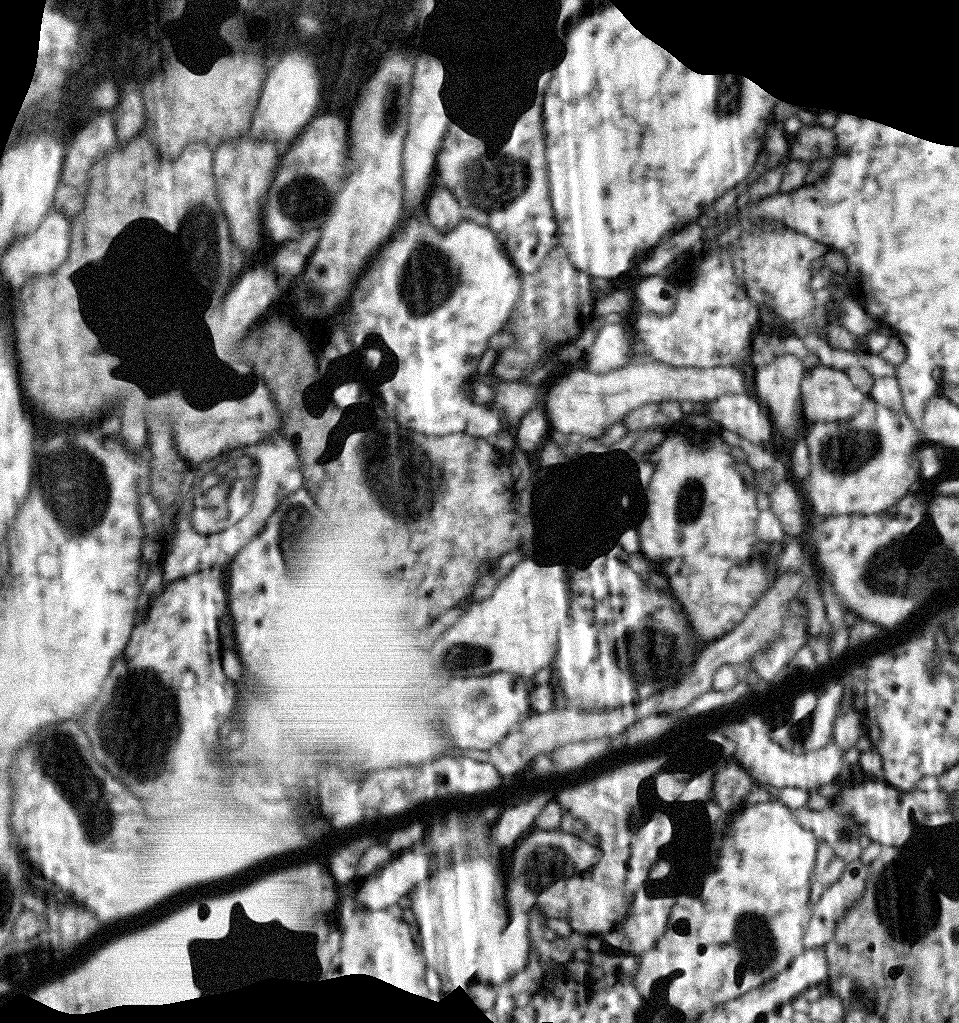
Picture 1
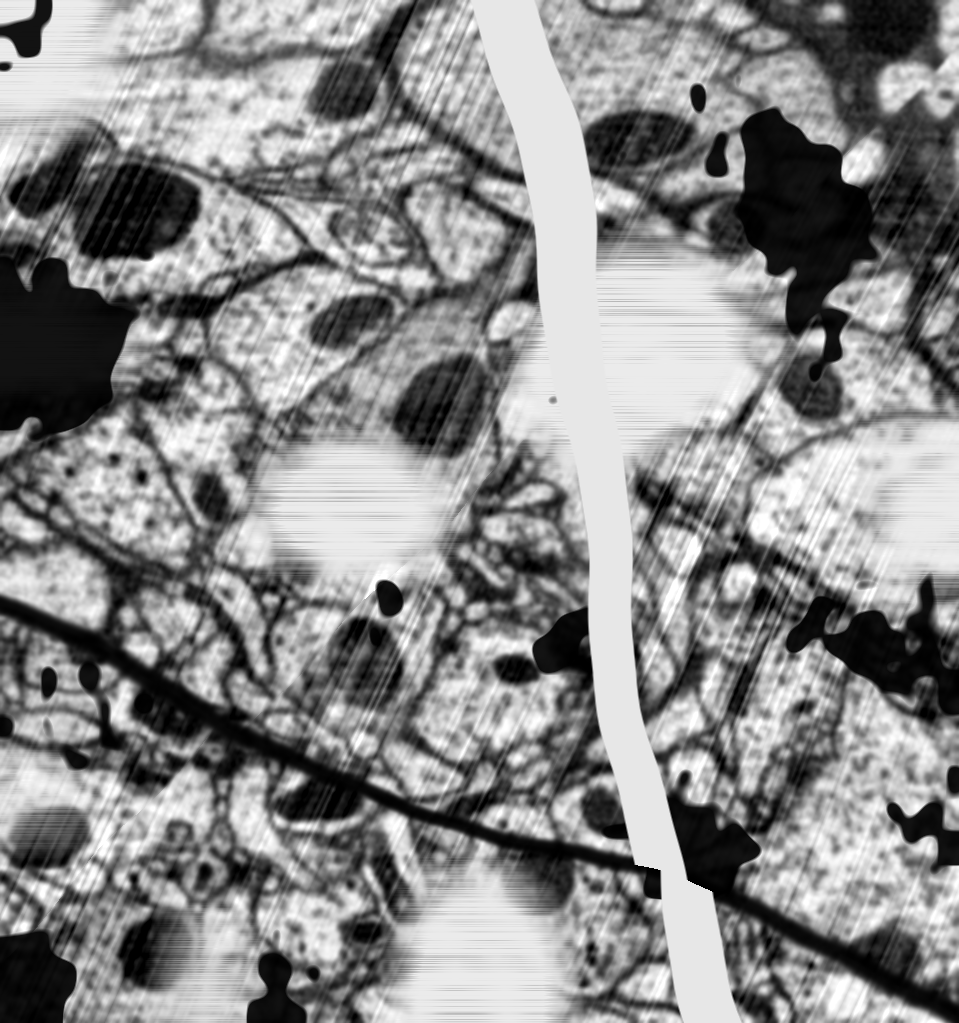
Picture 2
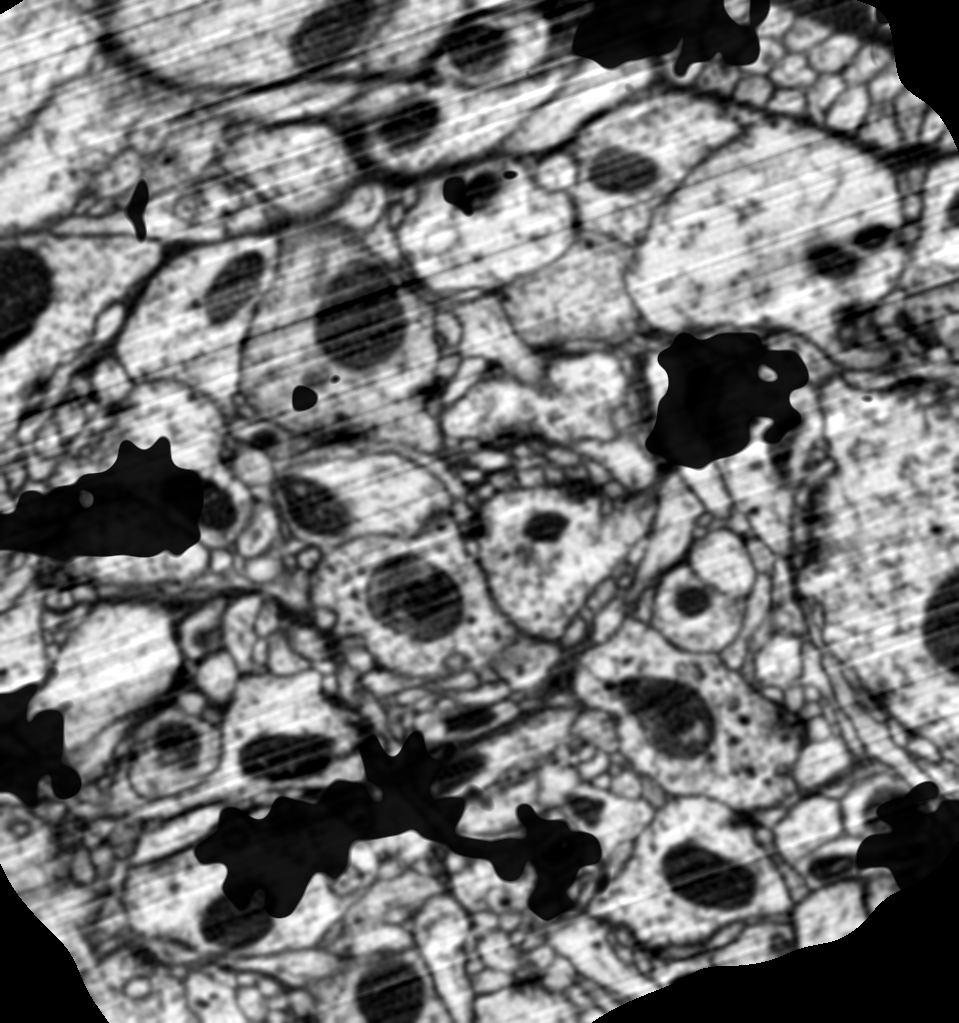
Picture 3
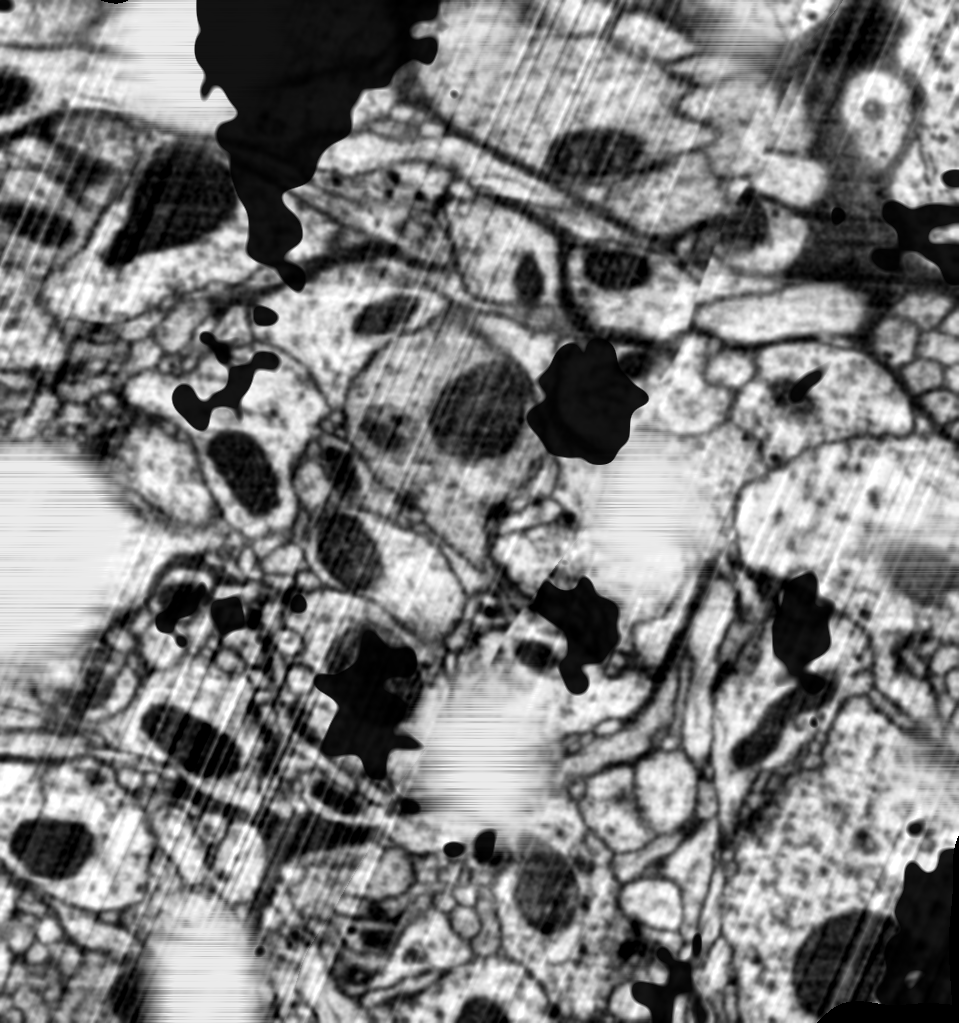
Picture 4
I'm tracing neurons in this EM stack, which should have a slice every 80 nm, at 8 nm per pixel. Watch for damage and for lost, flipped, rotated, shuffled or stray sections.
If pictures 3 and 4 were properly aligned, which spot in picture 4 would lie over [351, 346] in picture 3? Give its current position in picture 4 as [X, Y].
[457, 428]

